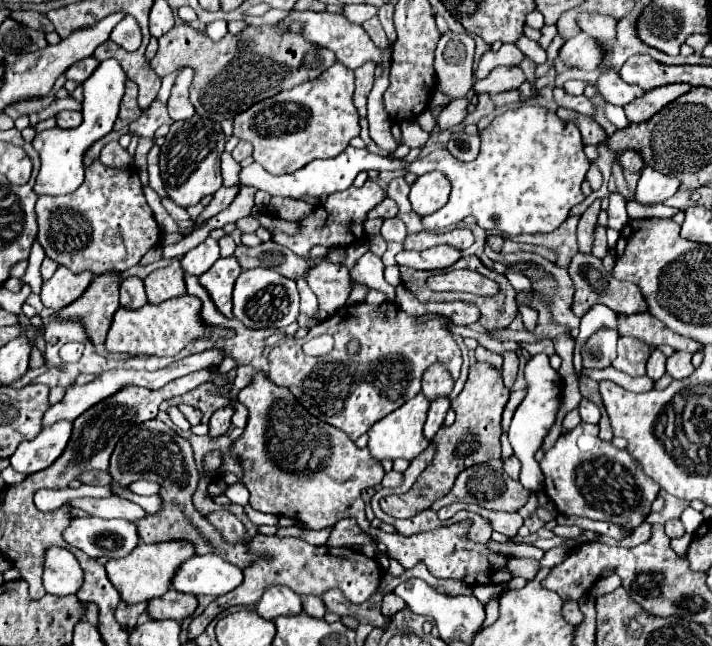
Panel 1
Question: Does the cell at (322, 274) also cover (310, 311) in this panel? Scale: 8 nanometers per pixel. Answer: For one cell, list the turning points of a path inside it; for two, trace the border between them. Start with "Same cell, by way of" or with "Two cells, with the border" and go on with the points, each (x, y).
Two cells, with the border (306, 274), (307, 285), (311, 288), (311, 291), (313, 291), (313, 293), (317, 296), (320, 310)

